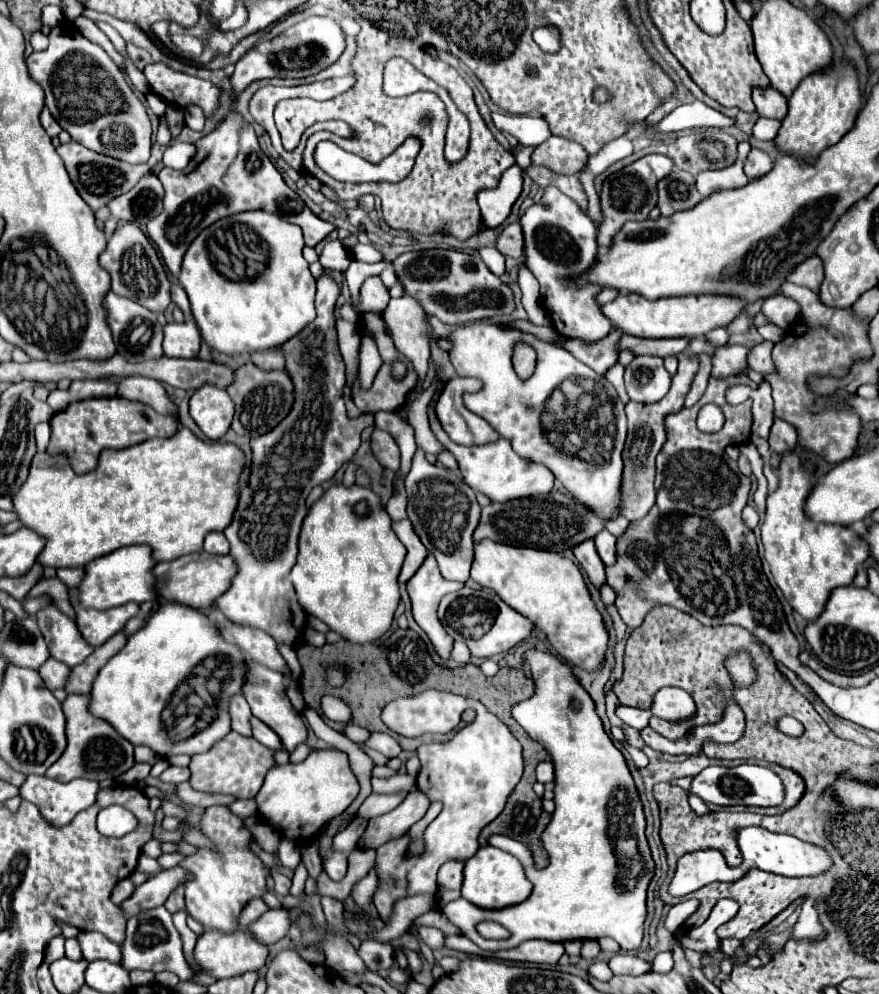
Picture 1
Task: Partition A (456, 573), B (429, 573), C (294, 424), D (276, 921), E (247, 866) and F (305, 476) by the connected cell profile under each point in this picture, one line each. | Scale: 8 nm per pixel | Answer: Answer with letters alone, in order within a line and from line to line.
A
B
C F
D
E

